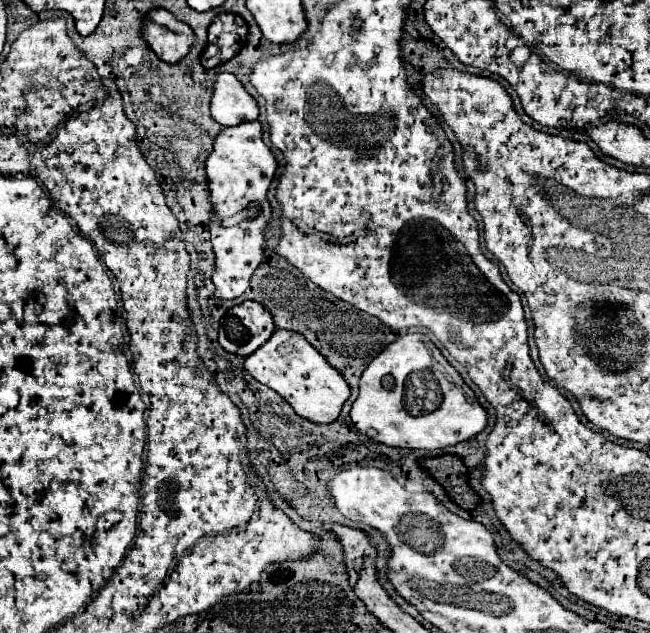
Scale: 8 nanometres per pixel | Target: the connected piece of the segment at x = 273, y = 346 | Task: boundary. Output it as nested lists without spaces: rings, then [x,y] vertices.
[[[280,331],[266,341],[260,349],[244,359],[244,369],[258,383],[274,389],[282,399],[286,399],[296,415],[312,423],[332,423],[340,415],[344,401],[350,397],[350,387],[344,377],[330,367],[324,357],[308,343],[302,335],[292,331]]]

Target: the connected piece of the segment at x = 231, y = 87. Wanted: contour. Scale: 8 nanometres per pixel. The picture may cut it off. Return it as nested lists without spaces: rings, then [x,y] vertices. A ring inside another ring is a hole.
[[[220,73],[214,79],[210,113],[210,117],[222,127],[232,127],[258,119],[258,103],[246,93],[234,75]]]

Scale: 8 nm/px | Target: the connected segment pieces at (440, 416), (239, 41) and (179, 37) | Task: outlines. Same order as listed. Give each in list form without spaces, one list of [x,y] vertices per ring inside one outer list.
[[[406,333],[390,343],[374,361],[364,369],[360,377],[360,395],[350,409],[352,425],[370,439],[406,449],[442,449],[462,443],[478,435],[486,427],[486,411],[476,401],[474,391],[462,381],[458,371],[442,357],[436,345],[424,333]]]
[[[220,13],[208,29],[208,45],[202,51],[202,65],[214,69],[230,61],[244,45],[248,27],[242,17],[234,13]]]
[[[150,9],[142,17],[142,39],[166,63],[178,63],[194,43],[194,31],[166,9]]]

